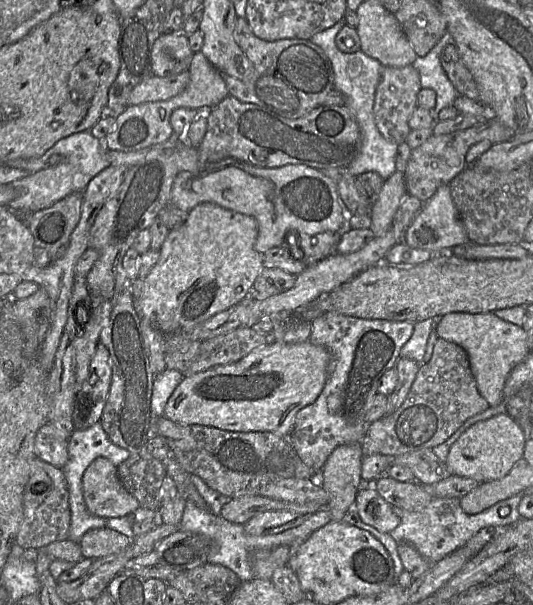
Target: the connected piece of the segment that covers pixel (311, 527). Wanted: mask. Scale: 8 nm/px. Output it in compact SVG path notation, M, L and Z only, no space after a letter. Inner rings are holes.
M186 501L184 512L180 520L181 529L207 536L211 544L211 552L207 557L207 563L220 564L231 569L241 580L249 581L252 578L250 565L250 553L256 549L273 549L281 545L287 545L294 552L294 542L305 540L311 533L333 520L328 508L321 509L307 516L299 526L285 530L281 533L267 535L250 535L246 533L243 524L225 520L220 515L214 515L207 509L199 509L191 501Z

